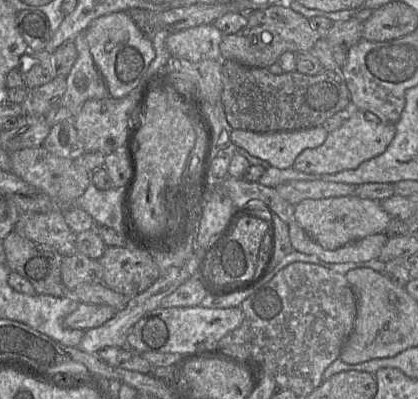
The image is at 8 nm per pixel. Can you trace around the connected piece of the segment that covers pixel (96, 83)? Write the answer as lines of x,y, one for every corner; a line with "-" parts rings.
85,31
75,37
74,44
78,58
66,78
67,88
60,102
60,105
68,108
73,115
79,112
86,101
109,96
91,55

